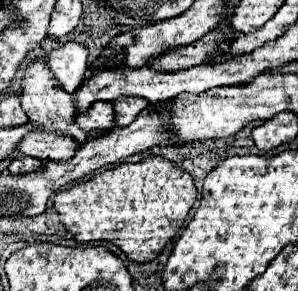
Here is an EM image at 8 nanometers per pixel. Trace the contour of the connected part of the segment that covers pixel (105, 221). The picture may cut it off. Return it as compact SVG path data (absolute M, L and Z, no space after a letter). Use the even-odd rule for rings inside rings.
M149 156L137 164L97 172L69 190L57 192L55 210L77 242L105 240L121 248L129 260L149 262L179 232L195 204L195 196L193 178L183 168L163 156Z

